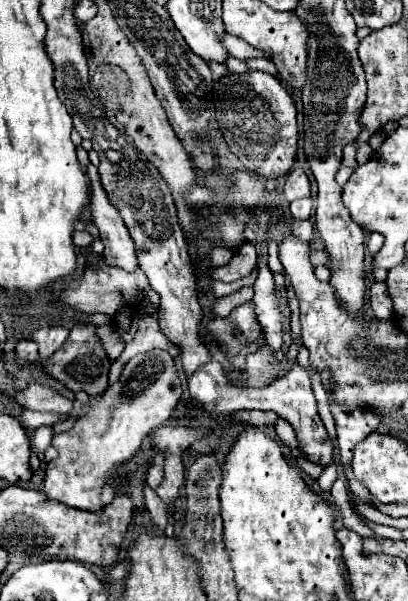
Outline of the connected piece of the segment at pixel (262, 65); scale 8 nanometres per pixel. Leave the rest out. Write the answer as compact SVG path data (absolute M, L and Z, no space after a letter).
M251 58L251 60L247 60L247 66L253 68L253 70L269 72L269 74L273 74L273 76L279 78L279 74L277 74L277 70L275 70L275 64L273 64L271 60L265 60L265 58Z

